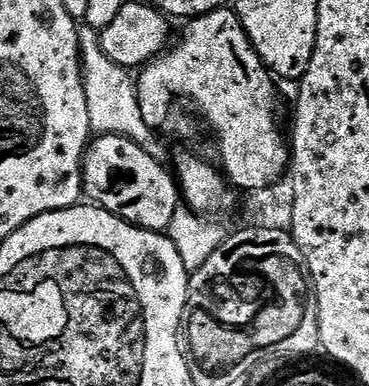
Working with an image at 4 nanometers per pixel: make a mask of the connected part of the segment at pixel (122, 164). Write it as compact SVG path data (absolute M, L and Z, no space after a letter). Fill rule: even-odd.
M98 135L85 154L83 192L96 207L105 208L128 224L164 233L179 207L179 185L167 168L127 137Z

